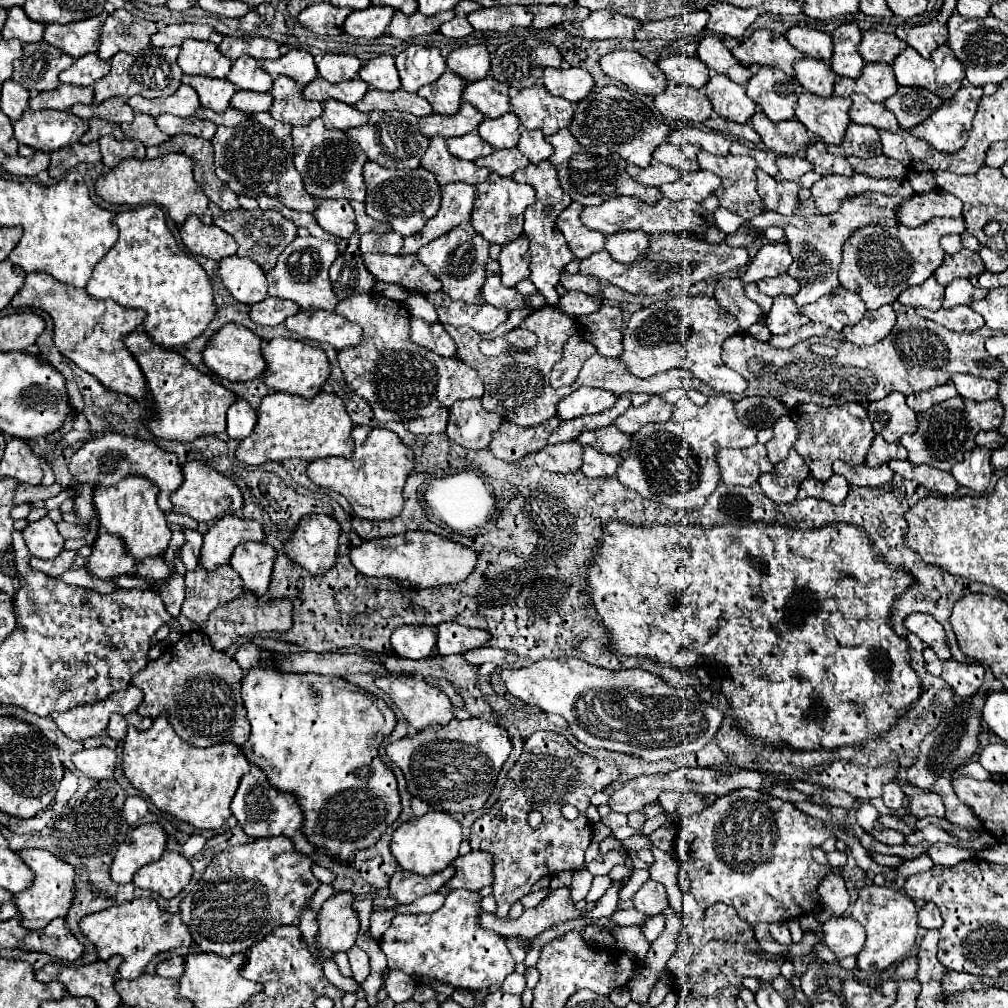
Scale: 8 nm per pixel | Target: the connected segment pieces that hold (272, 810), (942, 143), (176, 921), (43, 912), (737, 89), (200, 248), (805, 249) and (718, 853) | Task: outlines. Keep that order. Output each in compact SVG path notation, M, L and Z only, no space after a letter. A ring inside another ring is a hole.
M251 767L251 771L241 779L239 789L235 793L235 799L231 801L231 811L237 817L239 825L243 827L243 831L249 837L277 837L277 835L285 835L293 841L295 849L299 853L311 853L315 851L315 847L311 847L305 839L305 835L301 833L301 823L303 823L303 813L295 801L293 795L275 791L273 787L269 787L263 771L259 771L259 767Z
M963 79L959 91L949 101L945 101L929 119L925 119L921 125L911 129L911 135L927 141L931 147L935 147L937 151L943 151L943 153L955 153L955 151L963 149L963 145L967 141L967 133L971 129L971 119L977 111L981 95L983 95L983 89L971 85L967 79Z
M139 897L133 901L103 909L99 913L87 915L81 919L79 927L95 943L99 959L107 961L113 955L123 957L123 963L119 967L119 975L123 979L135 979L135 977L143 975L147 963L155 955L177 949L177 947L189 947L193 943L193 939L187 931L187 925L183 925L181 917L163 911L157 905L157 901L151 897Z
M23 849L19 851L19 857L35 871L35 881L29 889L13 895L19 913L23 917L23 927L25 929L39 929L51 923L51 919L65 917L67 911L73 905L75 899L75 871L69 863L61 863L55 855L51 855L45 849Z
M713 73L709 83L705 85L707 97L713 105L713 111L719 117L731 119L735 123L745 123L755 113L755 103L745 93L745 87L733 83L729 77Z
M189 217L181 227L183 245L195 253L215 261L231 257L237 251L237 243L229 233L223 233L215 225L203 225L197 217Z
M867 191L865 195L857 195L853 199L843 201L841 209L833 215L813 213L809 217L799 217L799 215L783 217L779 213L763 211L759 217L745 221L741 231L727 235L725 243L731 247L747 247L747 243L755 241L757 233L763 233L763 229L767 229L767 225L781 227L785 231L785 239L787 239L787 245L791 245L789 249L793 255L793 263L791 263L787 273L793 279L797 279L801 285L799 293L793 299L801 307L801 305L817 301L823 295L829 295L831 291L835 291L839 287L837 271L839 271L839 263L841 263L841 247L851 237L851 233L855 229L865 227L865 225L895 225L895 219L891 215L887 215L887 213L891 213L891 209L887 209L887 201L893 203L893 207L901 205L901 199L891 199L891 197L885 197L881 193ZM751 227L753 227L753 233L751 233Z
M737 789L717 797L711 807L685 821L677 837L677 855L691 881L691 895L703 909L721 901L737 909L739 917L747 919L751 925L757 925L759 921L789 921L819 907L817 885L825 877L827 867L819 865L811 851L827 839L837 839L837 831L845 831L845 825L811 817L793 803L769 793L763 795L755 789Z

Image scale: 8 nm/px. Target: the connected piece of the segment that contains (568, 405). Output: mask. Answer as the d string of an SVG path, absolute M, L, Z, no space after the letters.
M579 387L565 399L557 403L557 417L567 421L581 415L593 415L603 413L609 407L613 407L617 401L617 395L613 395L607 389L593 389L593 387Z

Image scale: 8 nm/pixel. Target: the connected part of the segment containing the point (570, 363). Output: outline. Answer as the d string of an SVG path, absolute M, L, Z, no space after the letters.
M572 335L569 337L569 341L565 343L565 349L563 349L563 357L561 361L553 367L549 379L551 379L551 387L563 387L563 385L571 385L583 363L595 353L595 345L587 343L582 337Z

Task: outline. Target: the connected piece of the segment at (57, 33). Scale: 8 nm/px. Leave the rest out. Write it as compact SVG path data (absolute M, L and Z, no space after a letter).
M101 13L87 21L67 23L67 25L47 25L45 41L67 51L73 59L79 59L87 53L95 53L99 49L99 27L105 23L107 13Z

